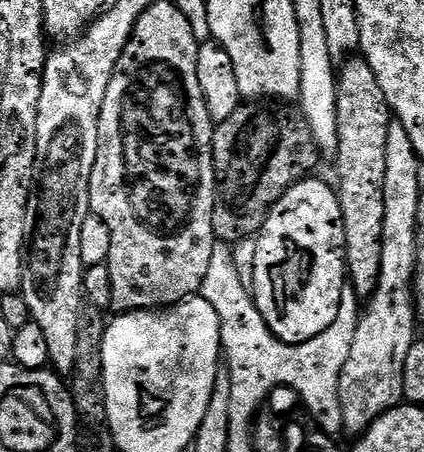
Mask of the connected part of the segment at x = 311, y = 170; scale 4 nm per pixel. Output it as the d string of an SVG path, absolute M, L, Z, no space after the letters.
M239 104L229 119L215 125L213 135L213 231L218 240L228 243L254 238L281 195L314 174L321 160L319 145L302 116L283 117L279 109L259 109L255 113L251 105Z

